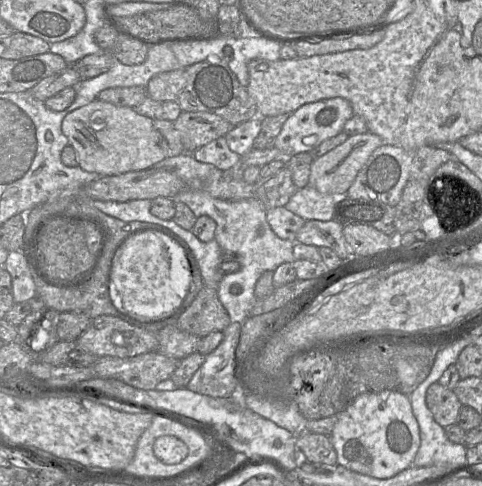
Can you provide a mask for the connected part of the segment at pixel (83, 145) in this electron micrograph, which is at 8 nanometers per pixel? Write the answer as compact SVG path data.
M95 99L65 116L61 124L62 134L68 139L68 145L76 152L78 166L87 172L95 172L102 176L119 175L131 171L153 167L165 158L159 132L153 125L153 119L138 114L134 108L116 106Z

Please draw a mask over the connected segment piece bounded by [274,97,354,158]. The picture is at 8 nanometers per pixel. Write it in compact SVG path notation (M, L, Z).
M341 97L304 104L289 115L275 138L274 147L280 151L281 158L310 152L323 141L343 131L345 122L353 115L351 104Z

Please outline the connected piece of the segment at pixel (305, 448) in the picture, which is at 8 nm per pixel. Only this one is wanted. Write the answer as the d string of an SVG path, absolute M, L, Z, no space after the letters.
M304 432L296 436L296 448L313 464L336 465L337 455L330 437Z

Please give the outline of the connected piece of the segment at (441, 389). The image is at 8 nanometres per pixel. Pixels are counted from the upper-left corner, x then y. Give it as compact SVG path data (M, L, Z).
M439 382L431 384L426 391L426 405L434 420L443 428L457 423L462 407L453 390Z

